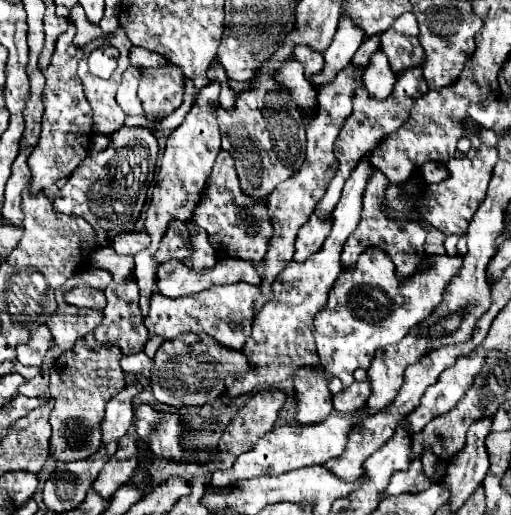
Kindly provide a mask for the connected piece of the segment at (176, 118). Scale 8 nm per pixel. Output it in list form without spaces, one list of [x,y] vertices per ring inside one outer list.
[[[186,79],[186,93],[184,93],[184,103],[172,113],[172,115],[168,115],[166,119],[163,119],[161,123],[157,126],[157,130],[166,130],[171,129],[174,130],[182,121],[184,121],[184,117],[186,117],[186,113],[190,111],[190,105],[192,105],[192,95],[194,95],[194,87],[192,87],[192,83]]]

